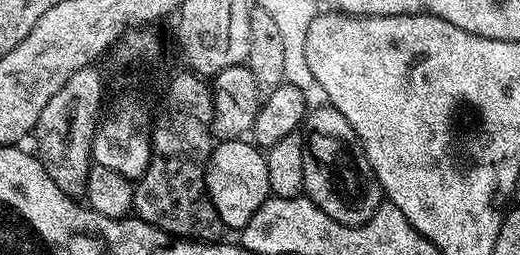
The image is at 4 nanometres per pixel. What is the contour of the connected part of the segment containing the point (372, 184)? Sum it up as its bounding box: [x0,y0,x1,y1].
[302,105,382,227]

